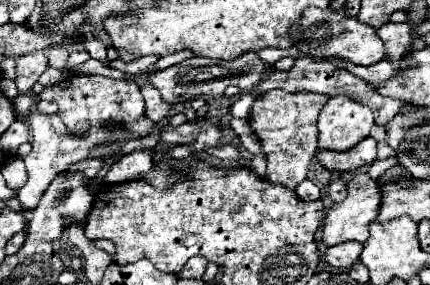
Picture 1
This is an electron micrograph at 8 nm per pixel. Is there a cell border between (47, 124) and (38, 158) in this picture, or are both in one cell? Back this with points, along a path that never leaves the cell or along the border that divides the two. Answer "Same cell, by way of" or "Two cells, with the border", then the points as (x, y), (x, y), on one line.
Same cell, by way of (44, 141)

